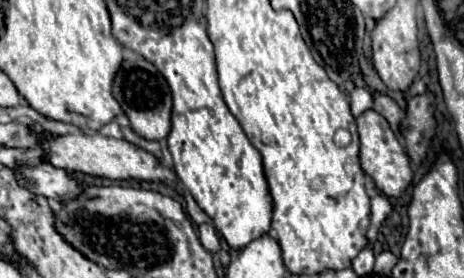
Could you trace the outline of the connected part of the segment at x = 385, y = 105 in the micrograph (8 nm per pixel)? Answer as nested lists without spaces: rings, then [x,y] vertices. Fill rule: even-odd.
[[[375,94],[375,106],[373,106],[373,108],[375,108],[377,112],[381,112],[381,114],[389,120],[393,132],[399,134],[399,122],[401,122],[401,118],[403,118],[403,110],[397,106],[397,102],[395,102],[393,98],[389,98],[389,96]]]

